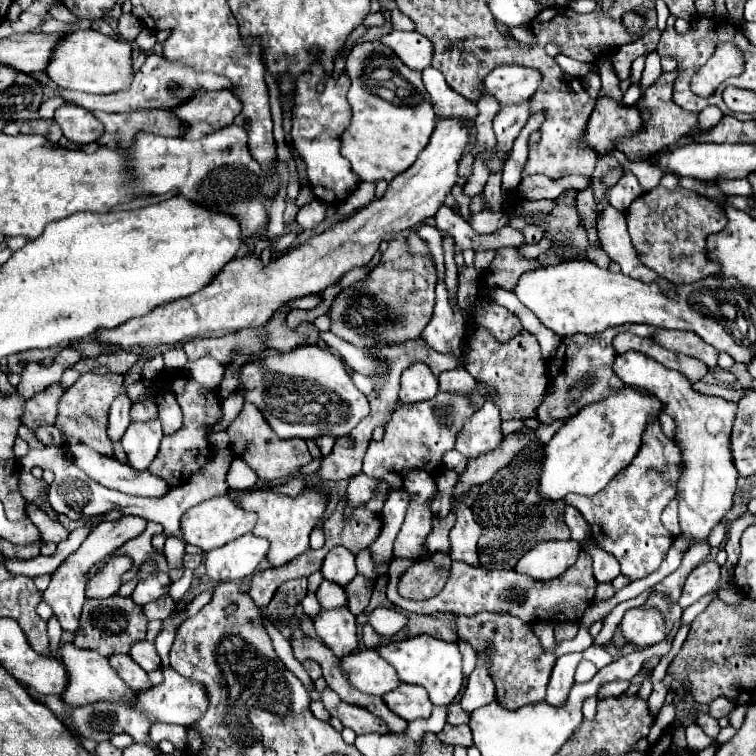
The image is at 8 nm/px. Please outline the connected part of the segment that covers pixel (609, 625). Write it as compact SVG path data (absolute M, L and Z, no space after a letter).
M648 588L639 596L627 600L617 605L604 619L604 646L607 646L613 638L614 632L619 626L624 613L635 607L643 605L652 592L652 588Z

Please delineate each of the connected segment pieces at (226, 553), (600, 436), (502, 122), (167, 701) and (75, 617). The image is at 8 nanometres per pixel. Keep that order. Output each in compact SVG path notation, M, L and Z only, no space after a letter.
M244 534L228 542L228 546L206 552L206 572L216 582L240 582L256 570L256 566L266 558L266 552L266 538Z
M630 386L618 394L610 394L608 400L588 404L576 416L554 434L544 446L544 462L540 472L540 496L542 500L564 500L566 494L598 494L606 484L632 462L640 450L644 426L652 414L662 414L660 400L644 396Z
M522 102L520 106L504 106L496 116L494 116L494 132L496 132L496 152L486 160L486 168L490 174L502 172L510 152L512 152L512 144L518 138L520 130L524 128L524 124L530 118L530 110L528 110L528 102Z
M162 668L162 672L164 672L166 682L162 682L160 686L154 686L148 692L138 692L138 698L134 704L112 706L110 702L98 702L96 706L74 708L72 720L76 724L80 738L90 738L90 740L102 742L102 740L110 740L116 732L126 732L136 742L150 744L148 730L154 722L168 722L168 724L182 724L182 726L192 726L194 722L198 722L210 704L206 686L196 680L192 682L192 680L176 674L172 668Z
M122 516L116 522L102 522L94 528L94 532L84 540L84 544L72 552L66 562L52 574L52 582L48 586L48 590L44 592L44 600L52 606L54 614L58 616L62 630L76 634L80 628L80 614L82 614L82 606L84 606L84 588L86 588L86 574L88 570L100 562L102 558L106 558L108 554L112 554L116 548L120 548L122 544L126 544L128 540L140 536L146 528L148 520L140 518L140 516Z

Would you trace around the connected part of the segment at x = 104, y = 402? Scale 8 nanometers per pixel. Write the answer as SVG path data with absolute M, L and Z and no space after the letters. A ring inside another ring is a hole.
M84 374L82 380L78 380L70 390L64 392L58 404L58 418L56 428L64 434L64 442L68 446L80 442L86 446L92 446L101 455L112 457L114 454L113 444L107 435L108 412L110 404L118 394L122 392L122 374L108 374L108 376L94 376ZM74 440L74 442L72 442Z

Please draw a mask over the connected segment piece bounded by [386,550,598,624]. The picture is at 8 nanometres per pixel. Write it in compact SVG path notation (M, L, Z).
M580 550L578 560L568 568L564 574L550 578L550 580L534 580L526 574L516 570L490 570L484 566L464 566L464 562L452 562L450 578L440 594L434 598L414 602L402 598L397 592L398 580L402 574L416 562L414 559L394 558L389 566L389 580L386 585L386 596L394 606L416 612L416 614L436 614L436 612L450 612L450 614L478 614L478 612L500 612L512 614L520 620L532 624L538 620L550 622L578 622L584 610L594 602L598 583L593 576L592 556L586 550Z

